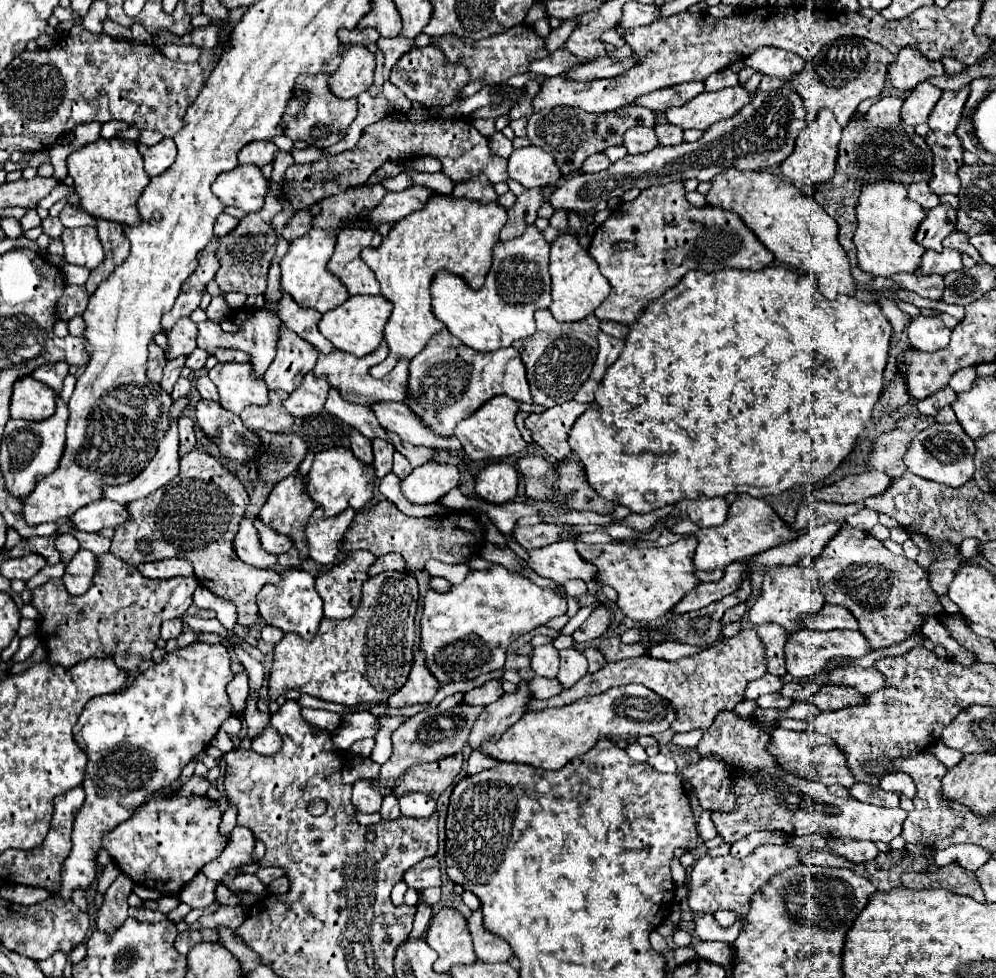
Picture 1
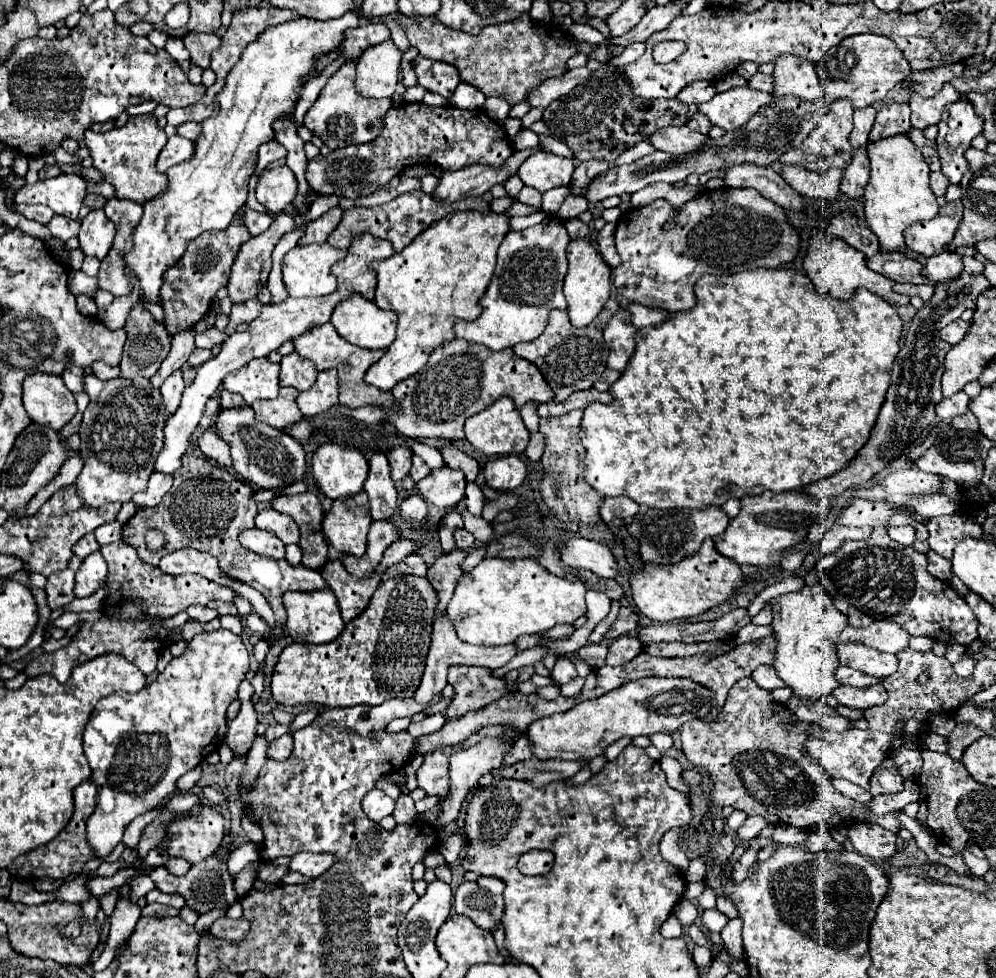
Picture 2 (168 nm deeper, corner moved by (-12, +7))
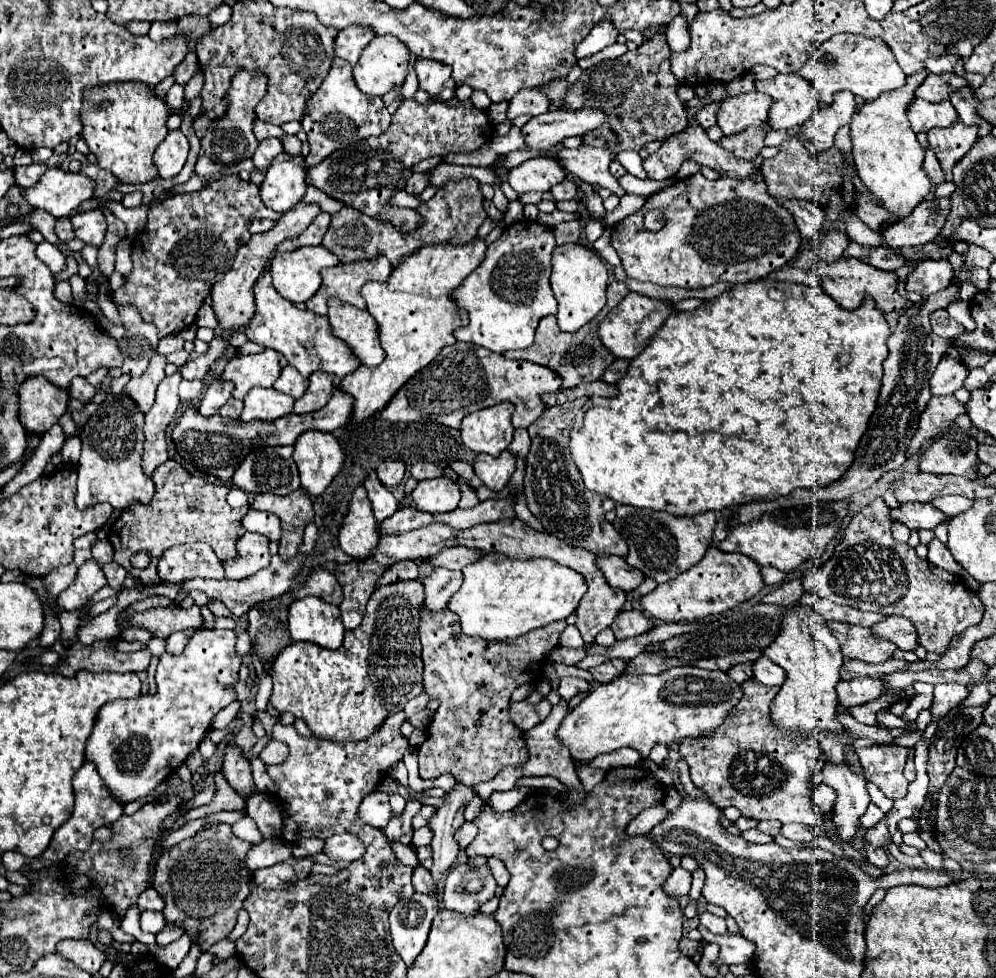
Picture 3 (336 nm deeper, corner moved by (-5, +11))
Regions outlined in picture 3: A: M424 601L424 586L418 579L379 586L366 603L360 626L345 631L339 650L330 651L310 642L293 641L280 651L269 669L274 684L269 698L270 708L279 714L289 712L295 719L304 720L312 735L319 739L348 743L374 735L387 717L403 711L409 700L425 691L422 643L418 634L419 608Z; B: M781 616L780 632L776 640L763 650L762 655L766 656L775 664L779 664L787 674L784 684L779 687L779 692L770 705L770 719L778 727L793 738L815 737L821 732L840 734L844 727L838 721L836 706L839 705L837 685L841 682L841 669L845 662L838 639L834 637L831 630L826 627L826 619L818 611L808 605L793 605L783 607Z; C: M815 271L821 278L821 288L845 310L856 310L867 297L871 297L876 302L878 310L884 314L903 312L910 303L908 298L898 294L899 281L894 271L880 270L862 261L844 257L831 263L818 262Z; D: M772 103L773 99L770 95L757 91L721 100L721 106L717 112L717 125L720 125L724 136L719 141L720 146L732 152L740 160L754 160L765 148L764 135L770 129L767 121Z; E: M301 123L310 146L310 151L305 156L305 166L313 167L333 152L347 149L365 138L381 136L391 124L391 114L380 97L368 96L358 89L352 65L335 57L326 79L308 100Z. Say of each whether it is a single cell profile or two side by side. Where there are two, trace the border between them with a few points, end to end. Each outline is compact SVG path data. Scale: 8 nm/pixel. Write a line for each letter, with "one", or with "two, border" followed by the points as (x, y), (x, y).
A: one
B: one
C: one
D: two, border (766, 123), (757, 127), (746, 127), (732, 135), (724, 135)
E: one

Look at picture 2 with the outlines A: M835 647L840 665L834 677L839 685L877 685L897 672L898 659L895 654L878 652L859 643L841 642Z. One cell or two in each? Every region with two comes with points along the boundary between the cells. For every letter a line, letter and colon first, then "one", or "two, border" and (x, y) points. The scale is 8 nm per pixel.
A: two, border (839, 665), (853, 667), (877, 678), (880, 682)

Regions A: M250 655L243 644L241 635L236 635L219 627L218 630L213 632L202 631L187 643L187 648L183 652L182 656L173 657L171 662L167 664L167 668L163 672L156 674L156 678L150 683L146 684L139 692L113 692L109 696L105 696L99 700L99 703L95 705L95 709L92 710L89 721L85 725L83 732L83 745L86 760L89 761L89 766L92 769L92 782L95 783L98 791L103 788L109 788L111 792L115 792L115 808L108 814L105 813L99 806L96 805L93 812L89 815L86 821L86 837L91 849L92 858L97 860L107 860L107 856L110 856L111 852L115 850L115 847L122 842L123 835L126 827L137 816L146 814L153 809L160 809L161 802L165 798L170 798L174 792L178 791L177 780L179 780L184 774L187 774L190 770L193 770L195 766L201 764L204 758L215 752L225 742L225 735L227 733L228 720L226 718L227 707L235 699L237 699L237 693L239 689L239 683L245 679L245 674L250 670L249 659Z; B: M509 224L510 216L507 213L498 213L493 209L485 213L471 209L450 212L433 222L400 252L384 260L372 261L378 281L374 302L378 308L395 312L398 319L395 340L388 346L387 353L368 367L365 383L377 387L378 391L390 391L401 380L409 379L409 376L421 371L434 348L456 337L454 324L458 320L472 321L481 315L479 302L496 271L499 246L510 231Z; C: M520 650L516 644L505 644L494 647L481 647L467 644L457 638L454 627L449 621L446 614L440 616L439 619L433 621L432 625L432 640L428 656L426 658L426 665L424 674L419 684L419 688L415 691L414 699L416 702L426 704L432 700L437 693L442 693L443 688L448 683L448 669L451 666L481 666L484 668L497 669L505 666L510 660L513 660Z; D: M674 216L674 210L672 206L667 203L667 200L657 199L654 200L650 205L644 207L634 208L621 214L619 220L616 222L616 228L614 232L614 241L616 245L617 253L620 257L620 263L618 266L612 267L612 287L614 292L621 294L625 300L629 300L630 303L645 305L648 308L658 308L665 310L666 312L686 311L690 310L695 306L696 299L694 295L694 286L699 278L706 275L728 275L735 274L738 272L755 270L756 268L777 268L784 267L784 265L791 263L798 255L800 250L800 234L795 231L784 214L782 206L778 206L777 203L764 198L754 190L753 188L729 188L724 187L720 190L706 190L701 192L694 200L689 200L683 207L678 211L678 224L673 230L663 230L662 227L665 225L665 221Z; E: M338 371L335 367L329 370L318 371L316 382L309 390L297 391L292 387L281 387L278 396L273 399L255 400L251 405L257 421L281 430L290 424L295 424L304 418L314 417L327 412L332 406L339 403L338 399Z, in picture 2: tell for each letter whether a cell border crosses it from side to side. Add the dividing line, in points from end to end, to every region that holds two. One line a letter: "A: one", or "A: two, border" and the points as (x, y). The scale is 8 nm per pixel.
A: one
B: one
C: one
D: one
E: two, border (300, 391), (296, 395), (295, 401), (305, 417)

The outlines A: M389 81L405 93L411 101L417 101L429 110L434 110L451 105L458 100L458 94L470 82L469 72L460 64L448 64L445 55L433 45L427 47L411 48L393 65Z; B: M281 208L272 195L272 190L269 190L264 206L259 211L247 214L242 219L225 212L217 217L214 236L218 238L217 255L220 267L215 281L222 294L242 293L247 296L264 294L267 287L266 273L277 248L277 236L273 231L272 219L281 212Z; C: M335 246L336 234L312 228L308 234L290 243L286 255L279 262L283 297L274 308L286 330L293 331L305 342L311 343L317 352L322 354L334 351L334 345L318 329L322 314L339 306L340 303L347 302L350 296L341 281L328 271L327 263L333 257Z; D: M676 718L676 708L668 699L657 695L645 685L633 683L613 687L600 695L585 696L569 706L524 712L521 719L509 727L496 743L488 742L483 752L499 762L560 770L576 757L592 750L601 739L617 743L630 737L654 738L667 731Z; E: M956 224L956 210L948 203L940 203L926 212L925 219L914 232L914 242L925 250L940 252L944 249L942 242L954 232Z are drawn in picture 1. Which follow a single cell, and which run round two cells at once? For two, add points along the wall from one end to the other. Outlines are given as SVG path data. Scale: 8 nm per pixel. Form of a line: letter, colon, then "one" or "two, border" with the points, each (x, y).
A: one
B: two, border (240, 219), (232, 230), (218, 238)
C: two, border (283, 294), (285, 293), (301, 306), (311, 308), (321, 314)
D: one
E: one

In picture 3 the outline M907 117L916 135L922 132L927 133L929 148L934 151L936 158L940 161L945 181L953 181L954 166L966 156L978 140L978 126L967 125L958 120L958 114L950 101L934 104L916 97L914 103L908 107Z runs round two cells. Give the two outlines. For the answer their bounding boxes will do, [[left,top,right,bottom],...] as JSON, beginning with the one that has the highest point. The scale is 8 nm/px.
[[907,97,958,135],[927,121,978,181]]

